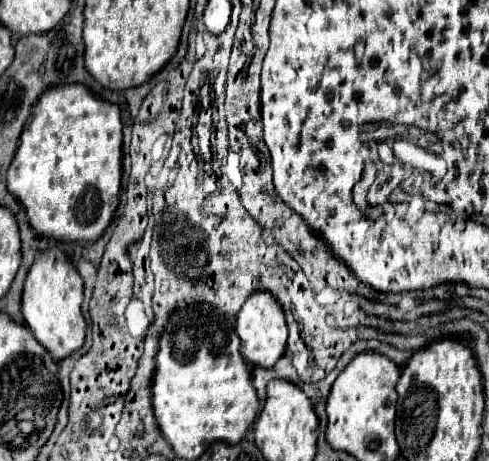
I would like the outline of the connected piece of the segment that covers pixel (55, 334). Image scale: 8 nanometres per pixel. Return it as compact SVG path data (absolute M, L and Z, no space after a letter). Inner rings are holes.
M60 249L40 251L28 269L22 293L22 315L34 337L56 361L72 355L84 343L86 323L82 317L82 289L82 277Z

